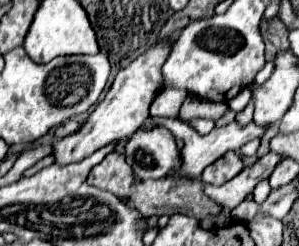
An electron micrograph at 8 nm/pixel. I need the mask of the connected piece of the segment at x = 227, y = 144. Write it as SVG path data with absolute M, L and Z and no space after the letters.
M151 116L153 122L165 126L165 128L175 128L175 136L177 138L183 138L185 140L185 146L181 148L181 164L179 164L179 170L175 172L175 176L181 176L181 178L199 178L201 172L217 158L221 158L225 152L233 150L233 152L239 152L243 144L251 142L253 138L259 138L265 134L265 128L263 126L257 126L255 122L251 122L249 126L239 126L237 122L231 122L223 128L213 128L209 134L201 136L197 130L193 130L189 124L181 122L181 120L175 120L175 118L161 118L161 116Z

